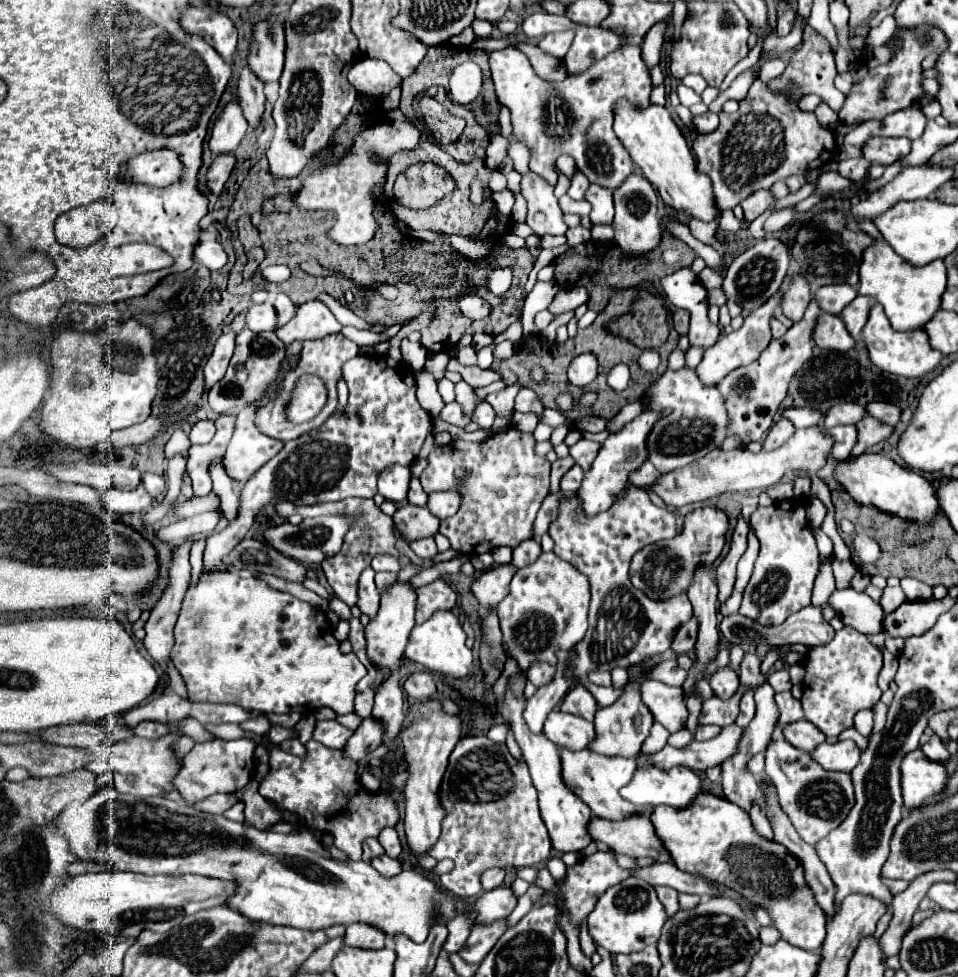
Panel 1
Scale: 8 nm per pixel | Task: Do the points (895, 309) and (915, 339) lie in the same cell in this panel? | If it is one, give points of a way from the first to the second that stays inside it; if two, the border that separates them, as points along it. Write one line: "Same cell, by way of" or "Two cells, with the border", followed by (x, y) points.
Two cells, with the border (874, 300), (883, 306), (890, 324), (896, 330), (909, 332), (910, 330), (923, 329)

